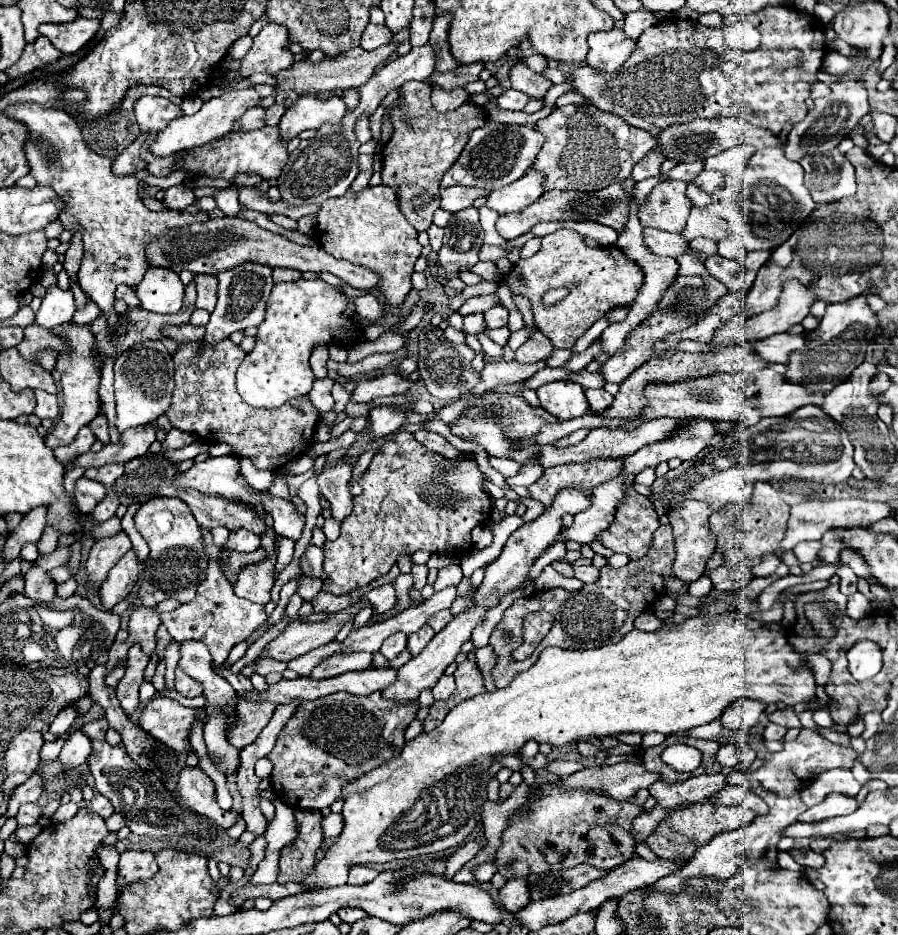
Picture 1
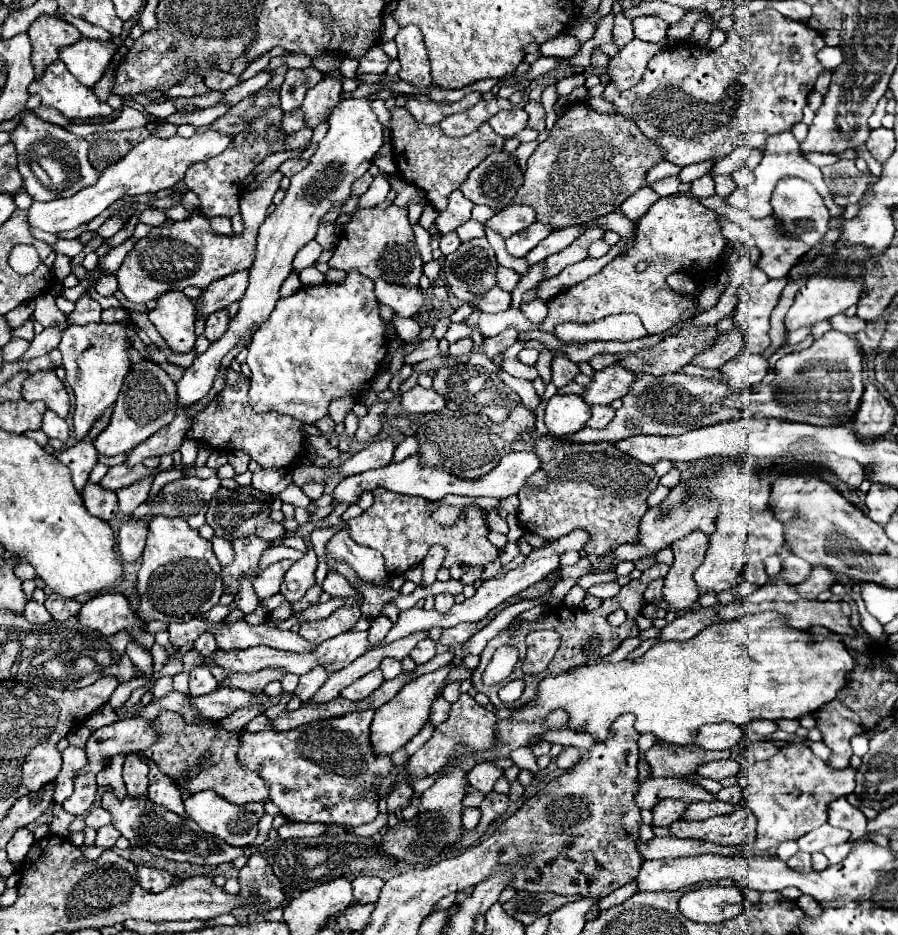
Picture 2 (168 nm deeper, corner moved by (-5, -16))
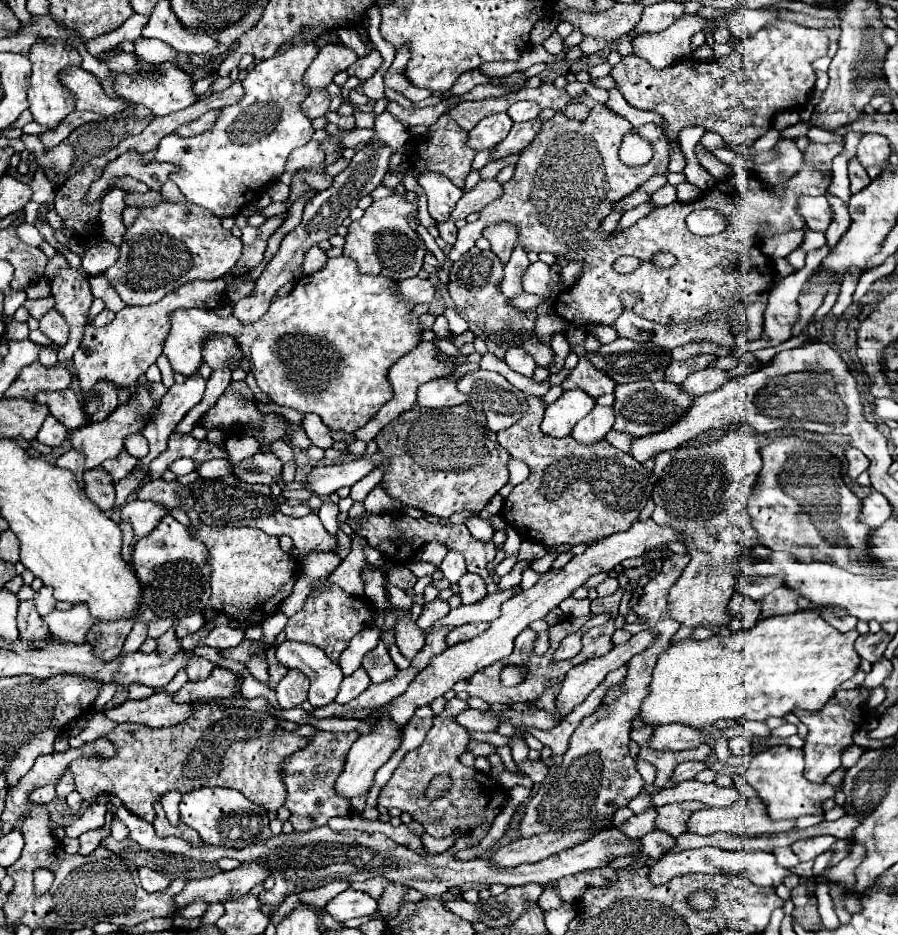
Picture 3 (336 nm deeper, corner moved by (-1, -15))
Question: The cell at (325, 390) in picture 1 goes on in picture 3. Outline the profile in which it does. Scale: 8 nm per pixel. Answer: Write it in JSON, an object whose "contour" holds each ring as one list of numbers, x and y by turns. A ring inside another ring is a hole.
{"contour":[[313,413,305,415,301,427,305,429,305,433,307,433,307,437,311,439,313,445,317,445,317,447,321,447,321,449,329,449,329,447,333,445,331,429,329,429,317,415,313,415]]}

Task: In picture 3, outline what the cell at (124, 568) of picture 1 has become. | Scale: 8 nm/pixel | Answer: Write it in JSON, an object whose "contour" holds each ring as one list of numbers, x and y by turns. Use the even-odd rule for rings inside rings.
{"contour":[[77,603,67,611,51,611,43,617,53,639,61,643,85,643,87,631,97,623,97,619,89,613,85,603]]}

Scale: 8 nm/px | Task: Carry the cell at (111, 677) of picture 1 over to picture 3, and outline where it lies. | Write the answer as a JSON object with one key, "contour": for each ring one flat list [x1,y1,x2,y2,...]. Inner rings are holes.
{"contour":[[155,693,147,699,125,701,123,705,103,712,106,717,117,723,145,723,149,727,171,727,185,723,193,715,193,707,187,703,175,703,173,693]]}

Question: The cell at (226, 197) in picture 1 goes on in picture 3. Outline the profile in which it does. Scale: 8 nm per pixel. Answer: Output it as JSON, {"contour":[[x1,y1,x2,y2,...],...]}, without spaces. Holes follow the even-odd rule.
{"contour":[[305,33,305,39,293,39,291,47,287,51,277,53,271,59,259,61,247,73,247,77,243,79,245,97,239,103,221,109,221,119,217,119,213,131,195,135,191,139,181,139,179,135,171,133,159,141,155,159,171,161,181,167,179,171,175,171,169,177,181,189,181,193,185,195,187,201,209,209,217,217,235,217,239,213,239,209,244,208,254,199,248,195,249,192,261,192,267,181,279,179,283,175,285,159,289,157,289,153,293,149,309,143,311,135,313,135,311,119,307,119,301,113,299,103,309,95,309,89,303,87,301,79,303,79,303,73,307,71,307,67,311,65,311,61,315,59,315,55,317,55,315,37,311,33]]}

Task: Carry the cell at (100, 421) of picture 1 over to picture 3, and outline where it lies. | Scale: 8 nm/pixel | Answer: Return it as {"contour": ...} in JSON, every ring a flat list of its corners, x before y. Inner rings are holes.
{"contour":[[97,383,95,391,93,397,85,397,85,411,89,411,91,423,103,421,119,405,117,389,111,383]]}

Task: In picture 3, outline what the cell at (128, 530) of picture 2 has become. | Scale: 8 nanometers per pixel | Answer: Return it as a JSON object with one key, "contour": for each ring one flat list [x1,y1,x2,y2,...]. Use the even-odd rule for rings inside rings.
{"contour":[[129,501,121,507,121,521,123,523,131,523,135,539,141,539,145,535,149,535,159,519,165,515,163,507,157,507,155,503,149,501]]}

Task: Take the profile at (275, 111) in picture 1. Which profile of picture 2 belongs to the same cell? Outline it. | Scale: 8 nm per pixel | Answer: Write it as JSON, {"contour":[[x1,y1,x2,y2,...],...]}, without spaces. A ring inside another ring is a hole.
{"contour":[[299,108,285,114,285,118,283,118,283,130,285,132,291,134,291,132,297,132,297,130,303,130,303,128,305,128,305,114,301,114]]}

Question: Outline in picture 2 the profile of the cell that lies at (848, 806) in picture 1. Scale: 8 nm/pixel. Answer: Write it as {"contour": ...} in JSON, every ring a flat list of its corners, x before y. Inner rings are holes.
{"contour":[[823,824,821,828,815,828,813,832,807,832,805,836,801,836,801,840,797,840,799,850,801,852,821,852,825,846,833,846,833,844,843,844,849,840,849,830,843,828,833,828,831,824]]}

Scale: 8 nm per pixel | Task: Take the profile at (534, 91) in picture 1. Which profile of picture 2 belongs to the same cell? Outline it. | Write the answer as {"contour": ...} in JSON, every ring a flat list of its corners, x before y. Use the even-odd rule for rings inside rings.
{"contour":[[529,102,529,104,525,106,525,112,529,114,529,124,527,124,527,128,533,128,533,130,537,130,537,132,545,130,545,110,543,110,541,104]]}

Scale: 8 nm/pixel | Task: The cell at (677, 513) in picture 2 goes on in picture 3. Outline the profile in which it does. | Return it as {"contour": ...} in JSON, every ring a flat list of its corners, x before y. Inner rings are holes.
{"contour":[[651,517,641,521,637,519,633,523,633,527,629,531,623,531,623,533,615,533,611,537,605,537,603,541,591,545,585,549,583,555,575,555,563,569,559,571,549,571,549,575,541,577,539,583,527,591,521,591,521,595,515,595,511,597,509,601,505,601,501,605,501,615,491,621,489,629,481,635,477,635,475,639,469,639,469,641,463,641,463,643,457,643,453,647,447,647,441,655,433,657,429,667,423,669,415,679,413,683,407,687,407,691,403,695,399,695,397,699,393,699,393,703,381,707,379,711,375,711,375,715,371,715,371,719,379,717,381,711,389,711,391,719,403,727,415,713,417,707,423,707,423,705,429,705,433,699,445,695,457,681,461,679,469,679,473,673,477,673,479,669,499,661,499,659,505,659,511,655,513,651,513,641,515,637,525,629,529,627,531,621,535,619,543,619,551,609,555,609,563,599,567,599,573,589,581,587,591,575,597,575,601,571,611,571,615,565,619,565,621,561,625,559,631,559,631,557,641,557,643,553,651,551,653,547,663,547,663,545,669,545,673,541,683,541,681,539,683,535,677,533,675,529,669,529,669,527,661,527,657,525]]}

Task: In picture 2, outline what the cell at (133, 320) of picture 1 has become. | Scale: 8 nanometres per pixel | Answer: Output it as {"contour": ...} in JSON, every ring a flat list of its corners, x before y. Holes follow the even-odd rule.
{"contour":[[249,270,247,272,233,272,233,276,225,276,225,280,215,280,205,294,199,298,199,316,209,316,215,310,221,310,229,306,235,300,241,300,245,294,245,288,249,286,247,282]]}

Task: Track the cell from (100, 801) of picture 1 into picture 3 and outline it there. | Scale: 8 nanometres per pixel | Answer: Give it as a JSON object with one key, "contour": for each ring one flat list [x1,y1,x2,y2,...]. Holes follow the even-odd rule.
{"contour":[[91,803,87,809,81,811,81,815,73,821,73,825,64,827,65,835,69,838,78,838,81,833,85,833,89,829,97,829,97,827,105,825,105,821,107,821,105,805]]}

